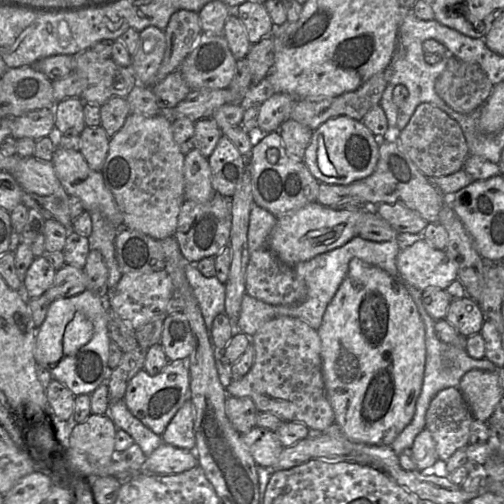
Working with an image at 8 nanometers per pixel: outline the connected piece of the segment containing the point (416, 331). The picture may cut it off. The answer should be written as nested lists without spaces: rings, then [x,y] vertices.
[[[354,257],[316,330],[321,340],[322,376],[335,424],[356,443],[391,446],[411,422],[420,395],[426,361],[425,328],[417,306],[401,279]]]

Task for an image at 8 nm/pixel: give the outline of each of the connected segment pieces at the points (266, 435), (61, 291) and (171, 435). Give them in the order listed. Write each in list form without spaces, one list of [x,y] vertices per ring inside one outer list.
[[[254,427],[242,434],[242,439],[257,465],[267,469],[274,468],[284,449],[275,432]]]
[[[65,265],[56,271],[54,280],[44,295],[53,302],[60,298],[78,295],[87,289],[86,275],[83,269]]]
[[[190,399],[170,420],[161,438],[165,444],[183,450],[195,451],[194,406]]]

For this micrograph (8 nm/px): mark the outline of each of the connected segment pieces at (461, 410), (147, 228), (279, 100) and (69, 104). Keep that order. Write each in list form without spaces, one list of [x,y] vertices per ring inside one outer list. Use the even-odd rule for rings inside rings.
[[[446,388],[439,391],[431,400],[425,415],[425,429],[427,429],[435,442],[438,462],[445,462],[458,449],[469,444],[470,426],[473,421],[472,412],[458,388]]]
[[[130,113],[124,125],[109,141],[103,168],[106,187],[111,191],[123,215],[123,228],[140,231],[155,239],[173,237],[177,230],[180,209],[185,202],[184,158],[172,133],[172,120],[164,113],[143,116]]]
[[[274,93],[266,99],[260,106],[257,117],[257,133],[269,133],[278,131],[280,125],[289,118],[289,115],[296,103],[297,99],[286,93]]]
[[[77,97],[57,102],[54,106],[55,133],[80,135],[86,127],[83,107],[83,100]]]

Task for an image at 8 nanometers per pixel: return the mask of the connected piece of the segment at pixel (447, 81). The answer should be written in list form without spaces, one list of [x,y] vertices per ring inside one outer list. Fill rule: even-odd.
[[[448,54],[445,69],[437,78],[437,94],[459,113],[467,114],[487,101],[494,85],[481,67]]]

